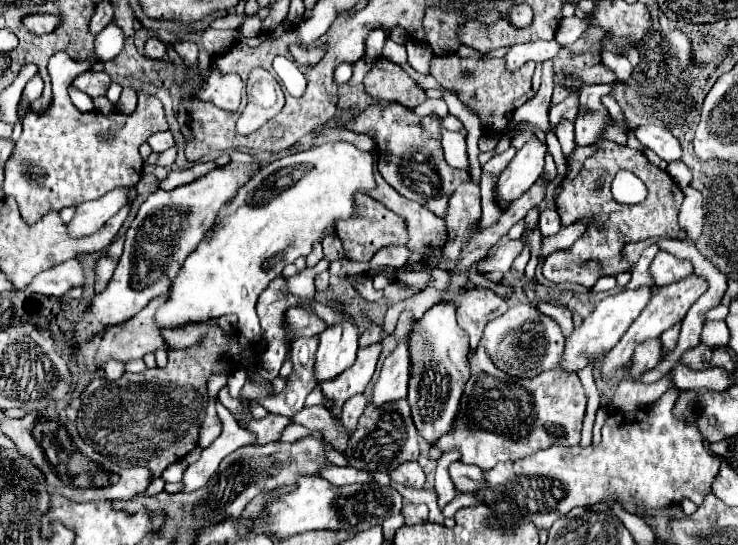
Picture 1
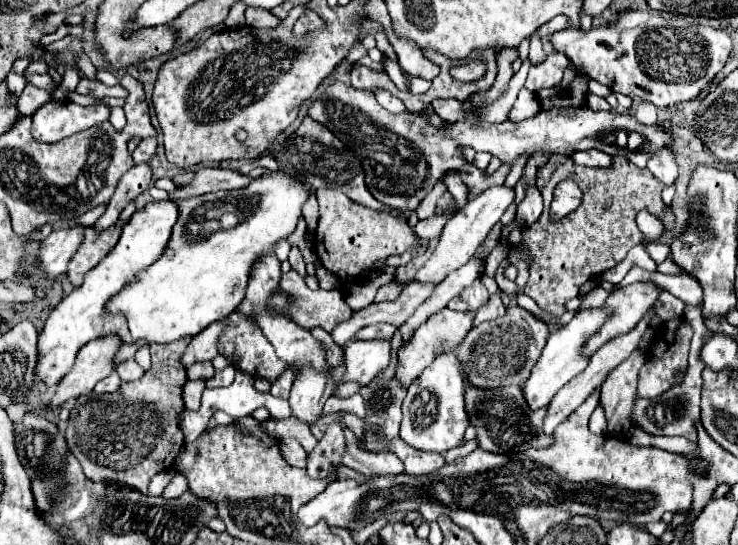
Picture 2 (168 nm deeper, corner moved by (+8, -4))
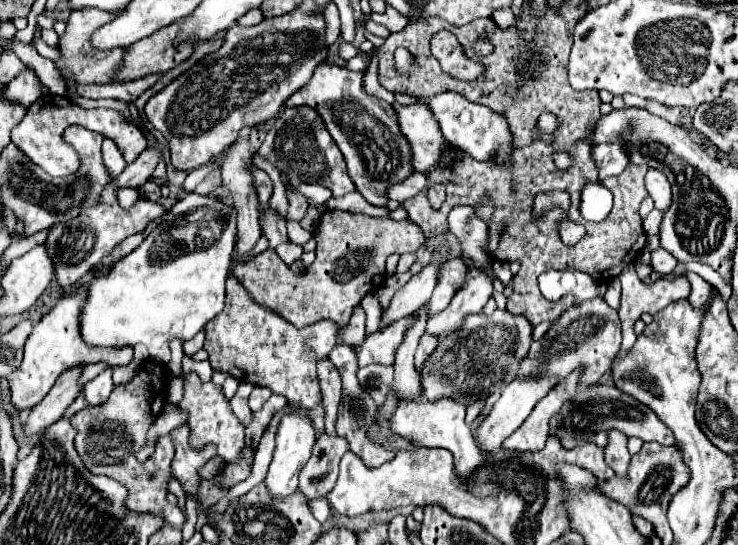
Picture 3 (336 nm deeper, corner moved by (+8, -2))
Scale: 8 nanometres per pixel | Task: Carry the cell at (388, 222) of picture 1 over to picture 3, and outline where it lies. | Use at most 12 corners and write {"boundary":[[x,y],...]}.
{"boundary":[[350,211],[320,217],[296,275],[268,249],[232,269],[294,327],[348,325],[420,227]]}

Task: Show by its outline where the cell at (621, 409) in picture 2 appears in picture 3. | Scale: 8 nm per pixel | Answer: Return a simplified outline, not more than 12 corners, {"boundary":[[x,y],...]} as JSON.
{"boundary":[[610,431],[604,459],[616,475],[626,477],[630,453],[626,437]]}

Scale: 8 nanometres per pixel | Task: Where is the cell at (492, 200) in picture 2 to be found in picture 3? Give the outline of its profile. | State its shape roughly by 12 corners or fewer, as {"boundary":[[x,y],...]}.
{"boundary":[[442,247],[434,261],[394,293],[382,327],[416,313],[430,299]]}

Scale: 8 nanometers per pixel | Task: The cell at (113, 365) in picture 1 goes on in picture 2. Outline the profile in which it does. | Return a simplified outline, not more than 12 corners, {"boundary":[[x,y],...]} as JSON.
{"boundary":[[118,373],[96,383],[94,393],[112,393],[120,387]]}

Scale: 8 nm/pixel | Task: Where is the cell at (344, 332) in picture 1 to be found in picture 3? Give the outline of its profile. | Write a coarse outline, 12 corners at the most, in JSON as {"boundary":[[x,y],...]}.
{"boundary":[[306,409],[278,427],[264,479],[272,499],[298,489],[310,459],[314,427]]}

